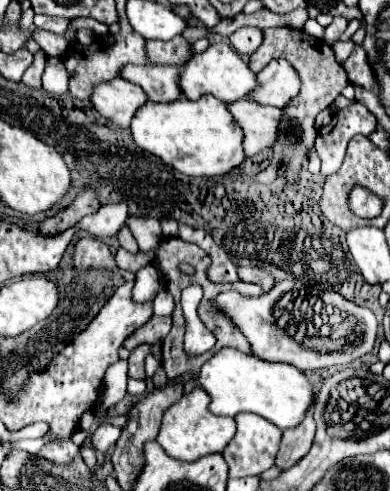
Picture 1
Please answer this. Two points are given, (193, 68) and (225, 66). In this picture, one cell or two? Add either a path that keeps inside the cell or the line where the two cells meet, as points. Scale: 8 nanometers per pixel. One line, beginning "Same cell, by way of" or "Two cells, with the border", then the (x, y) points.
Same cell, by way of (207, 62)

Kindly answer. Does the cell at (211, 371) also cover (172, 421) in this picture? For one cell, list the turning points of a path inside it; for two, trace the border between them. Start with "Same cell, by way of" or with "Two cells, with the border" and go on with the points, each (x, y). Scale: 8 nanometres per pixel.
Two cells, with the border (185, 392), (193, 391), (195, 388), (202, 388), (210, 398), (209, 410), (214, 415), (235, 418)

